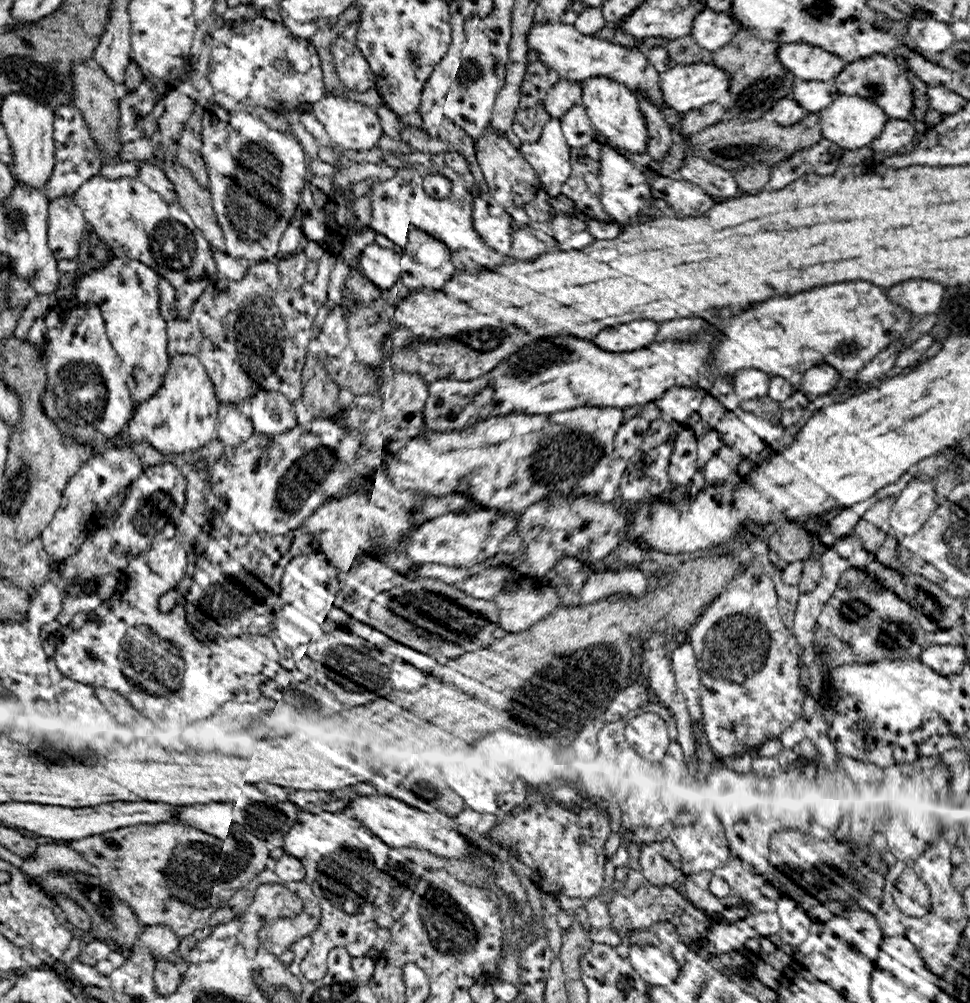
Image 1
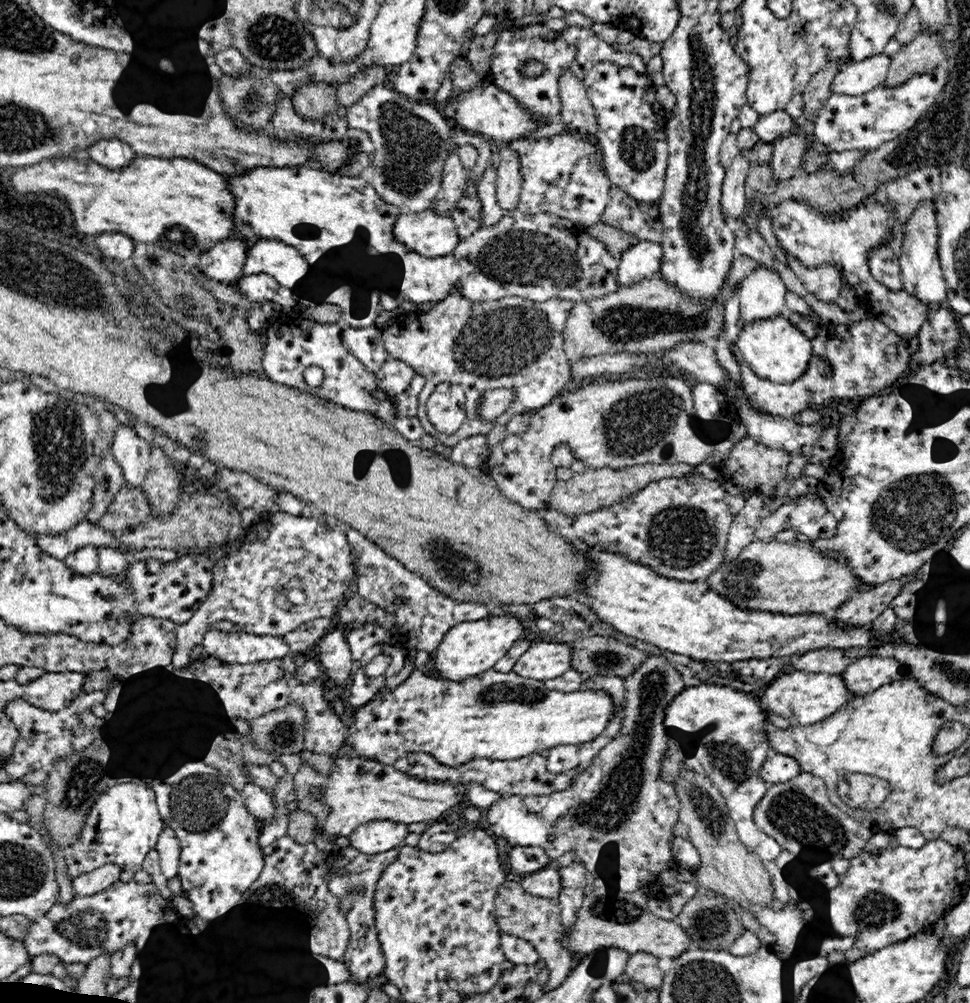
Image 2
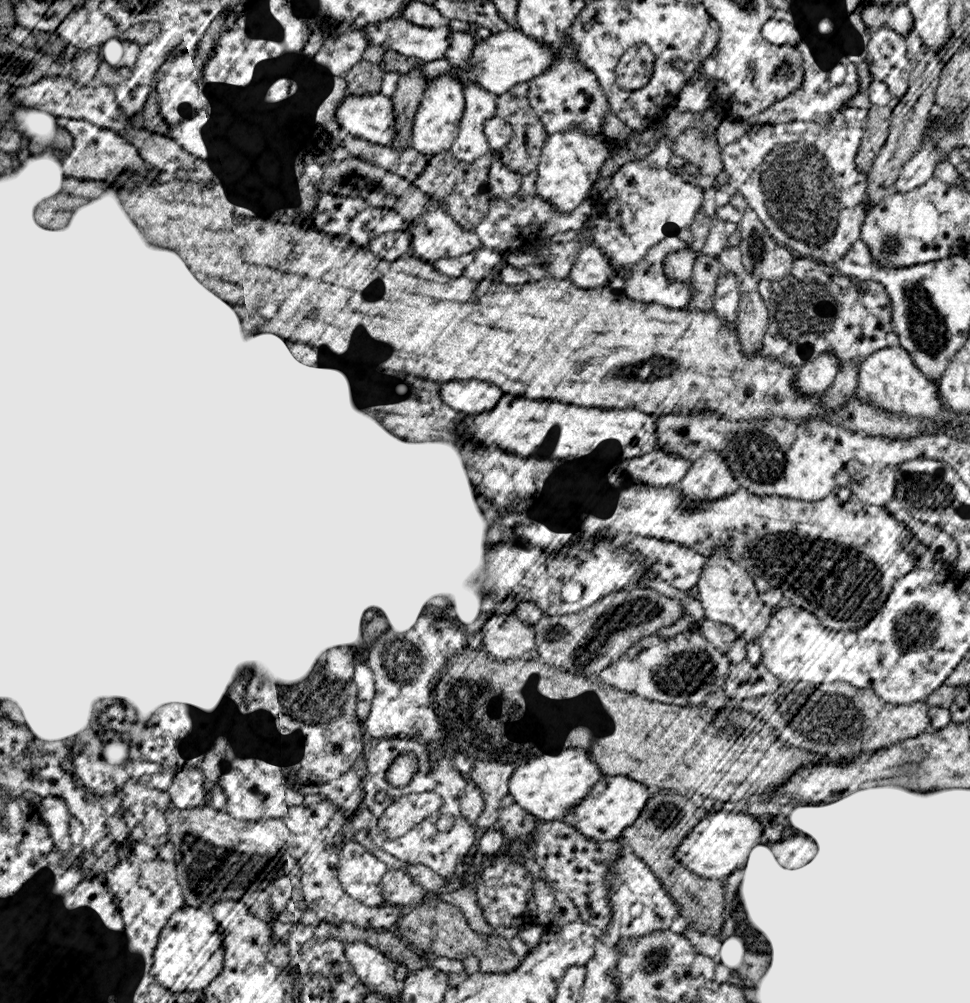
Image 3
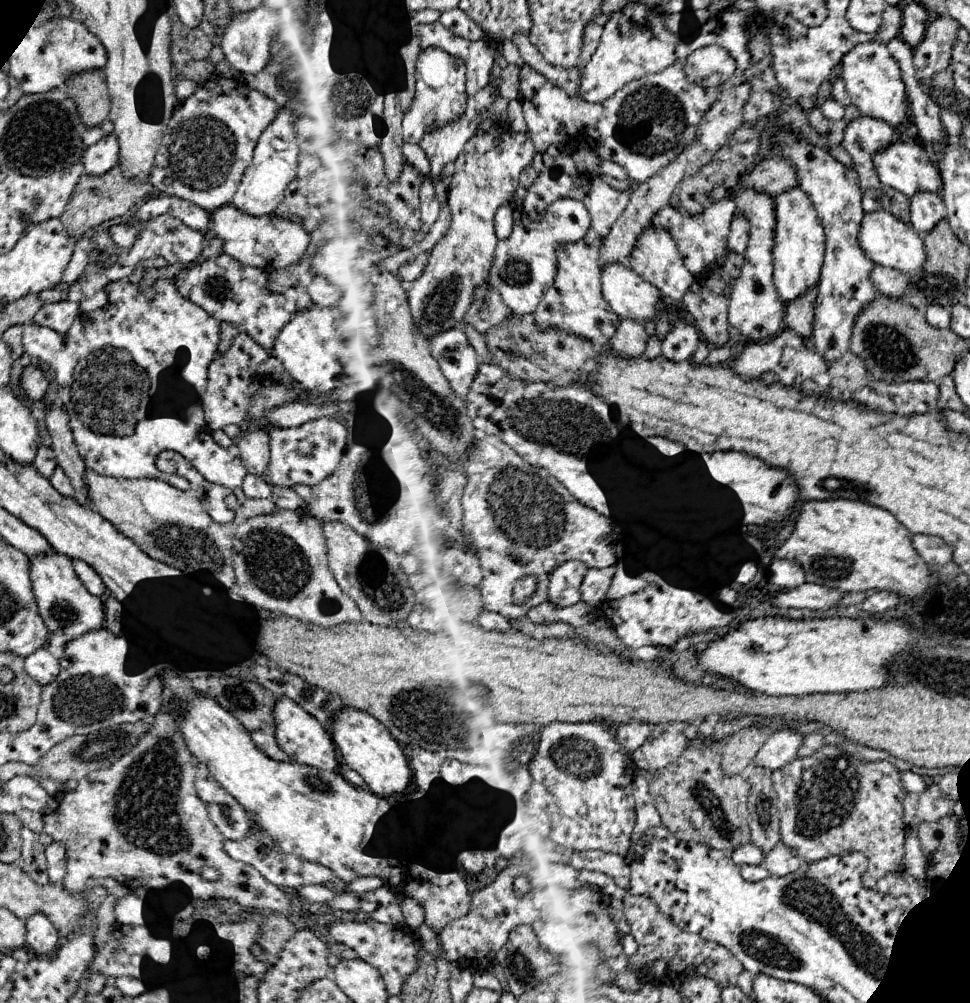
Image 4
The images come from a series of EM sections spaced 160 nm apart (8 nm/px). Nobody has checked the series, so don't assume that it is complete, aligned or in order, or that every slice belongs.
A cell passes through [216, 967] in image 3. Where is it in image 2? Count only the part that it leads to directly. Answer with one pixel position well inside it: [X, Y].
[124, 825]

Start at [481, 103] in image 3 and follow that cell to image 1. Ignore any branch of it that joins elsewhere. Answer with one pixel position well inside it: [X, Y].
[579, 131]

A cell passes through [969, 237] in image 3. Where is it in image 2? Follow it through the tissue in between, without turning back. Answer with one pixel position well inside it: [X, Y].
[844, 123]

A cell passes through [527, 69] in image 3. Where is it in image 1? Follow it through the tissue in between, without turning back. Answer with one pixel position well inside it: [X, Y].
[571, 56]

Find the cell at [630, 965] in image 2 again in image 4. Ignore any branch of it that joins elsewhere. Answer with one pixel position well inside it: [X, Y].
[3, 930]

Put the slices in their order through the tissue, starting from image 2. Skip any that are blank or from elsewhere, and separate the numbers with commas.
2, 4, 1, 3

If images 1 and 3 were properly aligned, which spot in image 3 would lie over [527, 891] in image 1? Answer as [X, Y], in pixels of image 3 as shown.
[556, 927]

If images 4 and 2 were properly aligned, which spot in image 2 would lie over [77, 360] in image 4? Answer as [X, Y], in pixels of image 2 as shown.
[962, 508]

